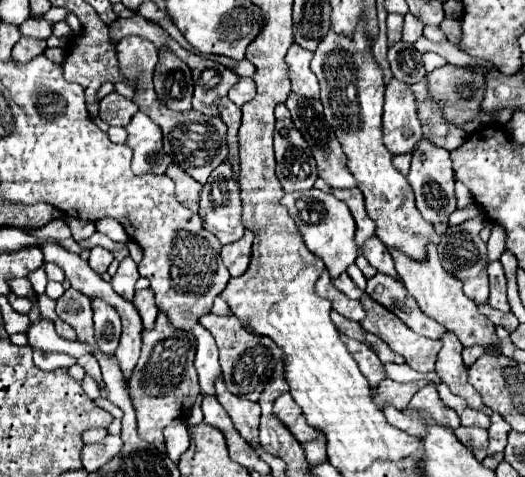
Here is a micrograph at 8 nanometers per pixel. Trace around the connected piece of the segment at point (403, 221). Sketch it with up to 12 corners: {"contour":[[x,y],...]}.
{"contour":[[363,22],[315,50],[325,118],[387,248],[439,244],[383,146]]}

